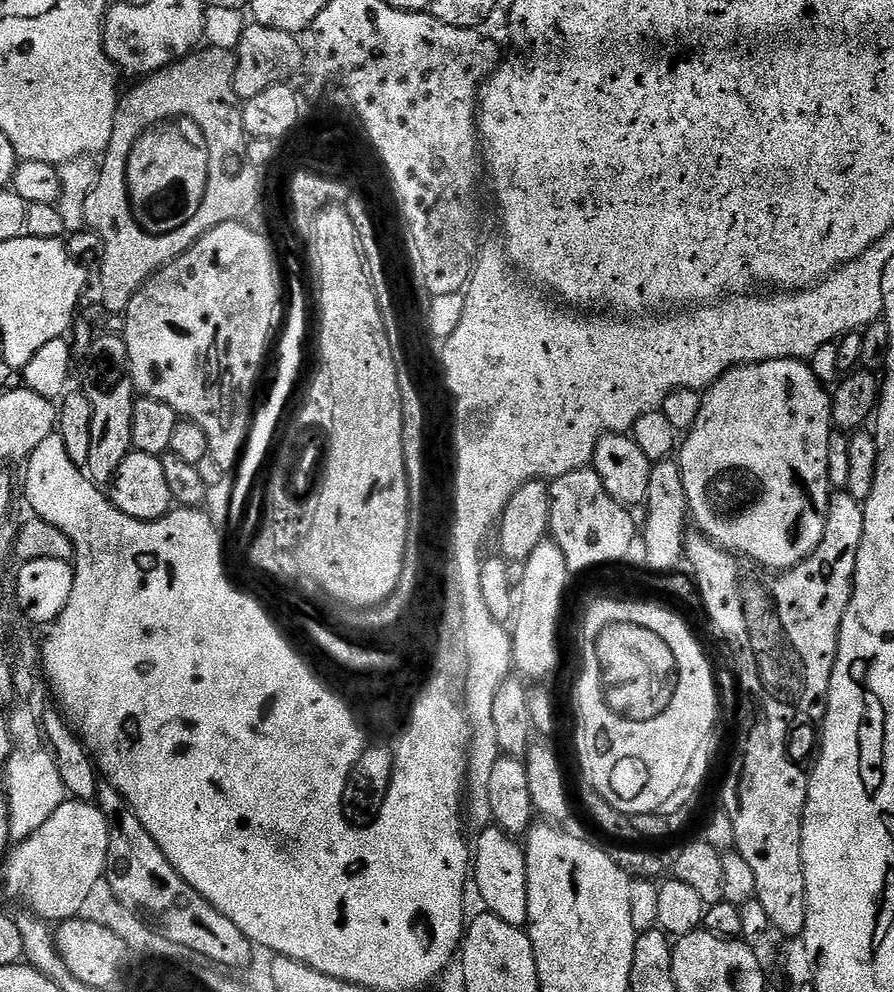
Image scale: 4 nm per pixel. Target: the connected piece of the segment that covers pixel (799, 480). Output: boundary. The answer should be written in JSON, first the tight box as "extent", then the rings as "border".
{"extent":[678,360,834,570],"border":[[[767,360],[730,369],[702,397],[697,421],[686,433],[688,441],[678,448],[691,519],[707,540],[737,558],[765,564],[768,570],[796,567],[822,542],[828,521],[828,455],[834,433],[829,389],[815,377],[811,363]]]}

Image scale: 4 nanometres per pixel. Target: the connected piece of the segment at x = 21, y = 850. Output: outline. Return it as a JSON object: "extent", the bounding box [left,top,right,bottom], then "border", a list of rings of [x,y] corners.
{"extent":[3,798,110,922],"border":[[[75,798],[65,799],[62,806],[58,806],[58,810],[54,810],[54,814],[50,814],[50,818],[46,818],[46,822],[42,822],[42,826],[38,826],[38,830],[34,830],[34,834],[30,834],[30,838],[19,841],[3,857],[4,860],[4,888],[12,896],[21,896],[30,907],[33,908],[35,915],[45,922],[63,922],[66,920],[74,920],[79,917],[82,905],[85,899],[89,897],[90,890],[99,880],[105,879],[106,869],[108,866],[108,843],[110,842],[110,834],[108,833],[108,817],[102,814],[102,810],[95,804],[86,800],[78,800]]]}

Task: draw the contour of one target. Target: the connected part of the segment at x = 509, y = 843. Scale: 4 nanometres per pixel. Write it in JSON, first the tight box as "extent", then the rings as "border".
{"extent":[474,826,528,928],"border":[[[489,826],[474,840],[474,888],[484,899],[483,907],[492,915],[510,922],[515,928],[528,923],[528,875],[524,849],[513,837],[504,835],[499,828]]]}

